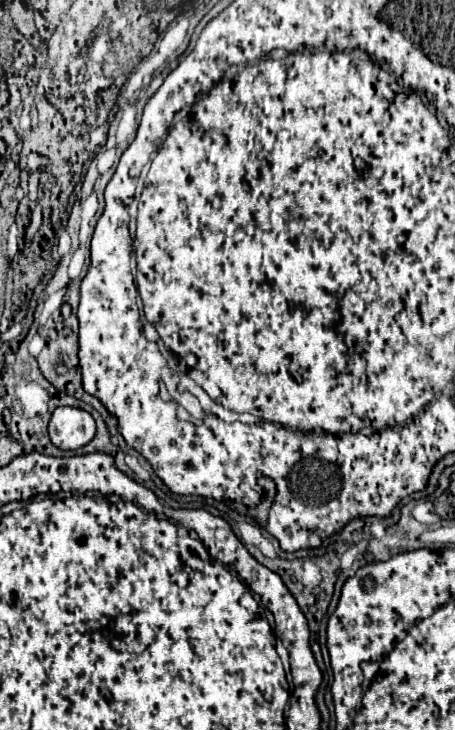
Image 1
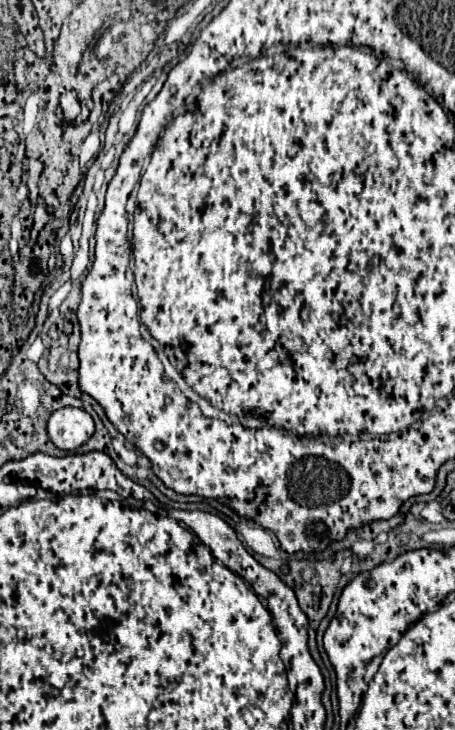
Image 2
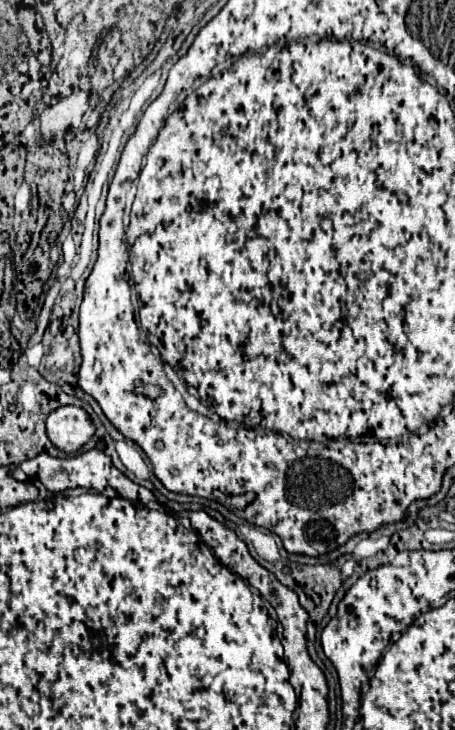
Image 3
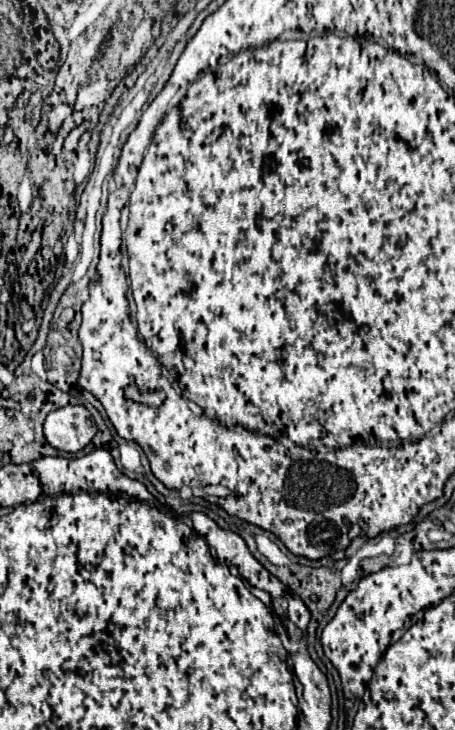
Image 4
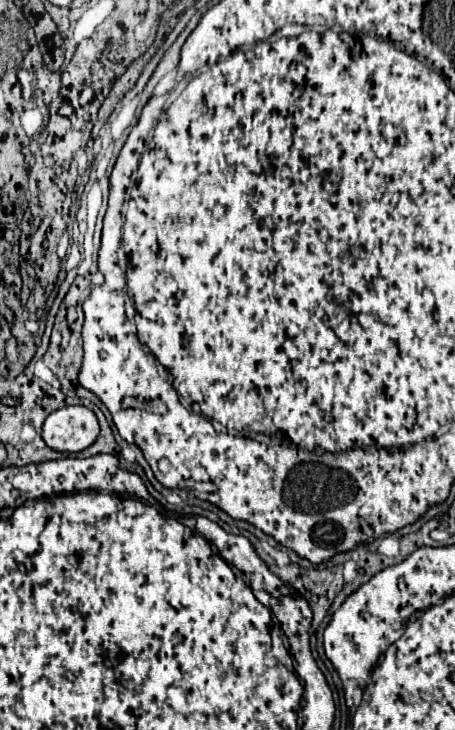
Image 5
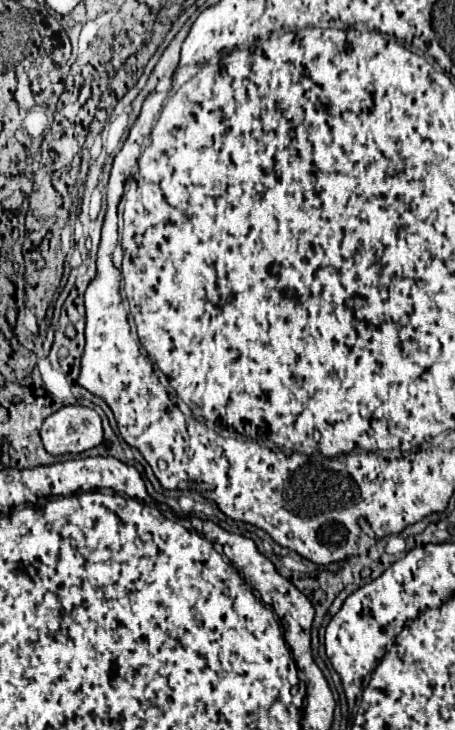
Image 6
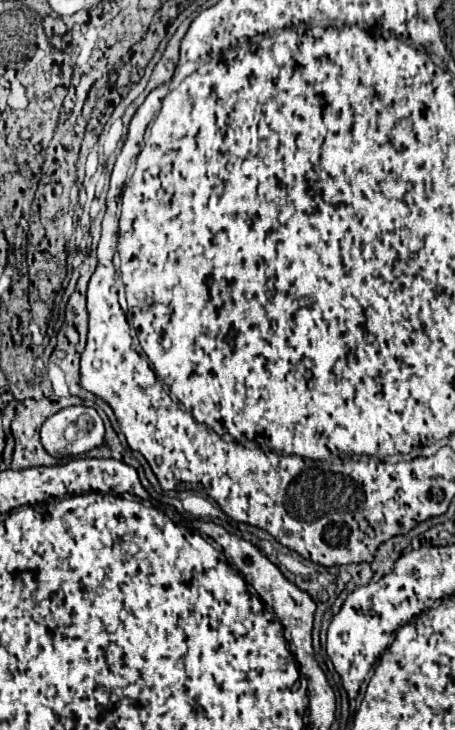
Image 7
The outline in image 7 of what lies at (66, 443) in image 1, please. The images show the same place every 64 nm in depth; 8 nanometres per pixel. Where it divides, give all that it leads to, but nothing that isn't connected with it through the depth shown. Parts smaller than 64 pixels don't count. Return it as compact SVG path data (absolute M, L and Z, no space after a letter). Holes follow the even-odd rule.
M70 406L58 410L54 416L50 416L42 428L40 428L40 440L44 450L54 458L70 458L70 456L82 456L104 442L104 422L100 414L94 408L88 406Z

